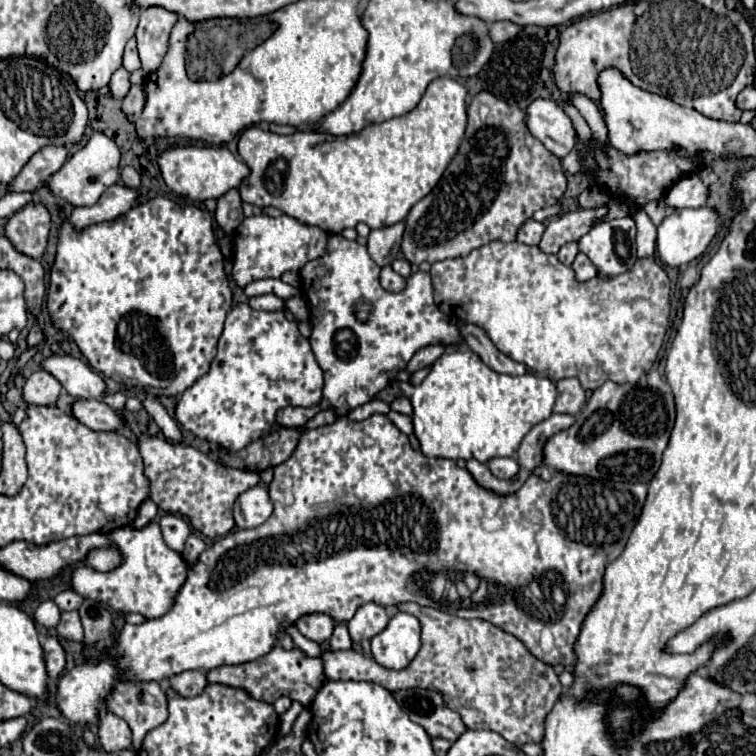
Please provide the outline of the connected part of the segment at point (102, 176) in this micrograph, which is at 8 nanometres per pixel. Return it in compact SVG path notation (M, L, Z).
M96 132L88 140L88 144L84 148L80 148L72 158L68 158L66 164L60 168L60 172L56 172L52 176L52 180L48 182L50 190L52 190L54 196L60 196L62 200L70 202L76 208L92 206L104 194L106 188L116 184L116 180L120 176L118 162L120 162L120 150L114 144L114 140L110 140L108 136Z

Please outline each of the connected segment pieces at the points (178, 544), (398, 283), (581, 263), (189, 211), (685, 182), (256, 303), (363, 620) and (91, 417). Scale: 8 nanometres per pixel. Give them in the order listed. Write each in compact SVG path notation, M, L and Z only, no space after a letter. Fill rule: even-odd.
M164 514L160 518L160 528L162 528L166 544L172 550L182 552L184 544L186 544L186 538L190 536L190 526L180 516L176 516L176 514Z
M390 266L382 268L382 272L380 272L380 284L388 292L402 292L406 288L406 280L400 274L396 274Z
M582 252L576 256L572 268L574 268L574 272L576 272L576 278L582 280L582 282L586 282L586 280L598 276L598 268L596 268L596 266L588 260L588 256L584 256Z
M157 196L136 204L128 214L112 220L112 222L100 222L94 224L90 228L86 228L84 232L76 234L76 230L72 228L72 224L66 220L62 224L62 232L60 232L60 240L58 240L58 250L56 250L56 260L54 260L54 268L50 272L50 286L48 286L48 312L52 316L52 322L56 328L60 328L62 332L66 332L68 336L74 338L74 342L78 344L80 352L88 358L90 366L116 380L122 382L124 386L132 386L132 388L168 388L176 376L180 372L184 372L184 380L182 380L182 392L188 390L196 380L200 380L202 376L208 374L210 364L216 356L216 344L218 338L224 330L224 320L228 310L232 308L232 290L228 284L228 276L224 272L224 258L222 252L216 244L214 238L214 220L212 214L198 208L198 206L180 206L176 202L165 196Z
M698 174L680 178L666 194L664 202L672 208L700 208L708 200L708 186L700 180Z
M266 294L266 296L256 296L248 302L254 310L280 310L284 308L284 300L278 298L278 296L272 296L272 294Z
M364 604L358 608L356 616L348 622L348 630L354 642L362 642L364 638L370 640L372 636L376 636L378 632L382 632L390 622L390 616L384 608L380 608L378 604Z
M78 400L72 406L72 414L90 430L102 432L118 432L122 430L124 418L116 414L106 402L102 400Z

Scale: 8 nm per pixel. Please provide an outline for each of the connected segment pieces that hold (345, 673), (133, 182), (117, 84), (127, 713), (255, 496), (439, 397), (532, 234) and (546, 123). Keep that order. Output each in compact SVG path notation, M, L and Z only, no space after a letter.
M400 604L402 612L414 614L420 620L422 626L422 648L416 656L416 660L404 668L404 670L386 670L380 664L376 664L372 658L354 652L354 650L344 650L344 652L324 652L322 662L324 662L324 674L328 680L366 680L384 686L386 690L394 692L398 690L396 686L402 688L434 688L438 690L444 698L446 704L460 712L464 724L470 730L492 730L504 736L510 744L520 746L524 742L540 742L540 736L544 734L544 716L552 710L554 702L562 694L562 684L558 682L556 672L552 666L544 664L536 656L524 648L516 636L496 628L494 624L488 624L486 620L464 620L458 616L452 616L448 612L436 610L436 608L424 608L418 604Z
M124 166L124 170L122 170L122 182L128 188L138 188L140 186L140 174L136 172L134 166Z
M120 68L114 72L112 80L110 80L110 90L112 90L112 96L116 98L124 98L130 90L130 72Z
M118 684L106 708L126 720L132 730L132 750L138 752L144 736L166 722L168 698L160 684Z
M254 486L240 494L234 506L234 520L238 528L256 528L272 516L272 502L264 486Z
M454 350L452 354L442 354L432 364L432 370L422 380L422 384L414 386L414 394L410 400L414 406L414 434L420 440L420 450L424 456L450 460L474 458L478 462L488 462L494 456L512 456L520 446L522 438L530 432L530 428L552 414L556 400L556 384L532 372L522 376L498 374L490 370L476 354L468 350Z
M526 220L518 232L518 240L528 246L538 246L544 234L544 224L536 220Z
M534 100L528 106L528 130L552 154L564 158L576 144L578 134L568 114L554 100Z

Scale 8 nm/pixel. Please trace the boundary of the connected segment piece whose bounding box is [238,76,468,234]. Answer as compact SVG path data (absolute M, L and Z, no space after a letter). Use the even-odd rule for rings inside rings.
M436 78L428 84L426 94L412 112L382 124L366 126L362 132L350 136L332 136L316 130L296 130L290 136L280 136L250 126L238 140L238 154L250 168L250 174L238 186L240 196L244 202L256 206L274 206L302 224L318 226L330 234L340 234L344 228L354 228L358 222L366 222L370 228L392 226L404 220L410 208L432 192L450 160L456 156L466 130L466 94L466 88L454 78Z

